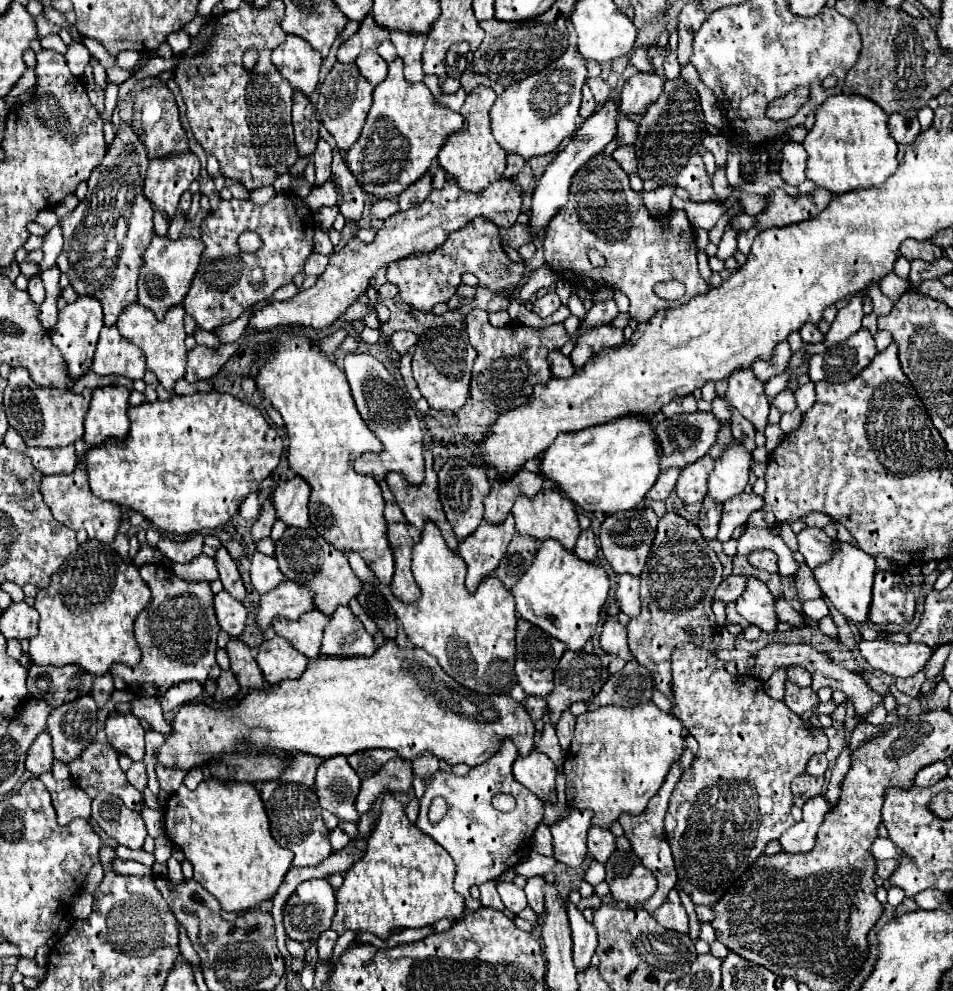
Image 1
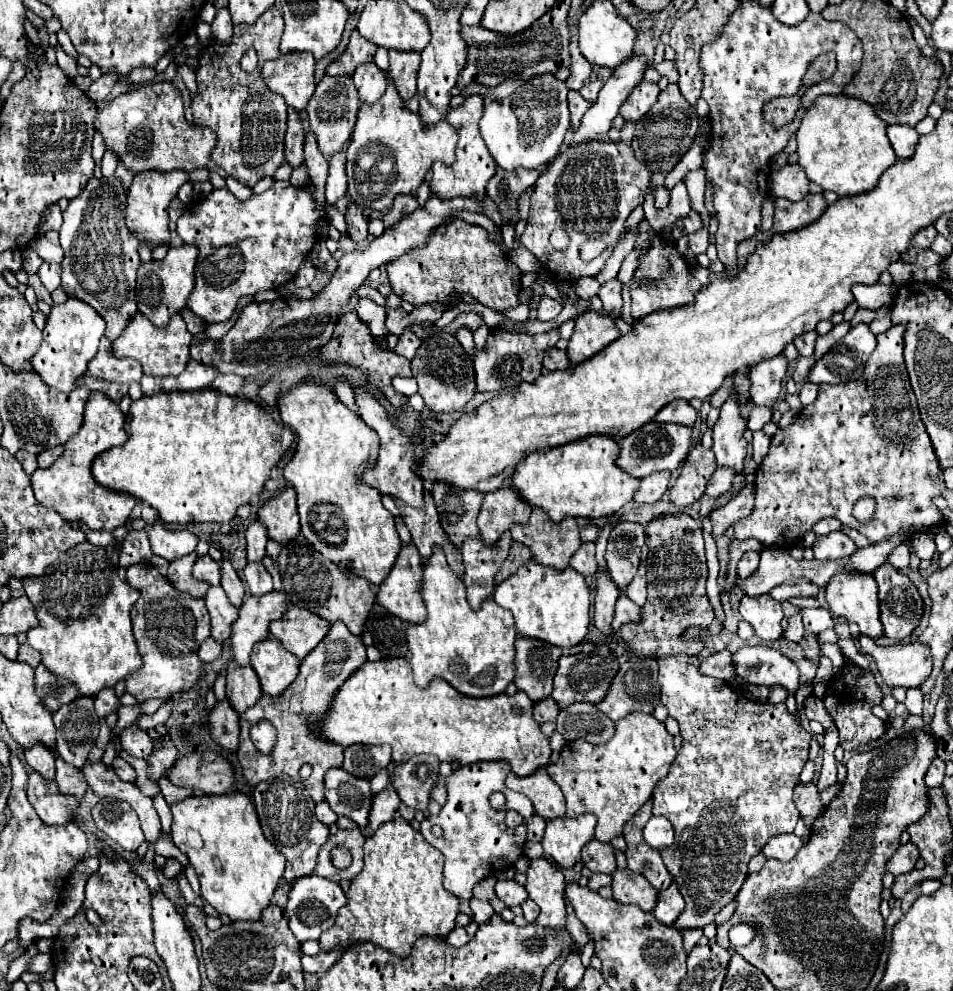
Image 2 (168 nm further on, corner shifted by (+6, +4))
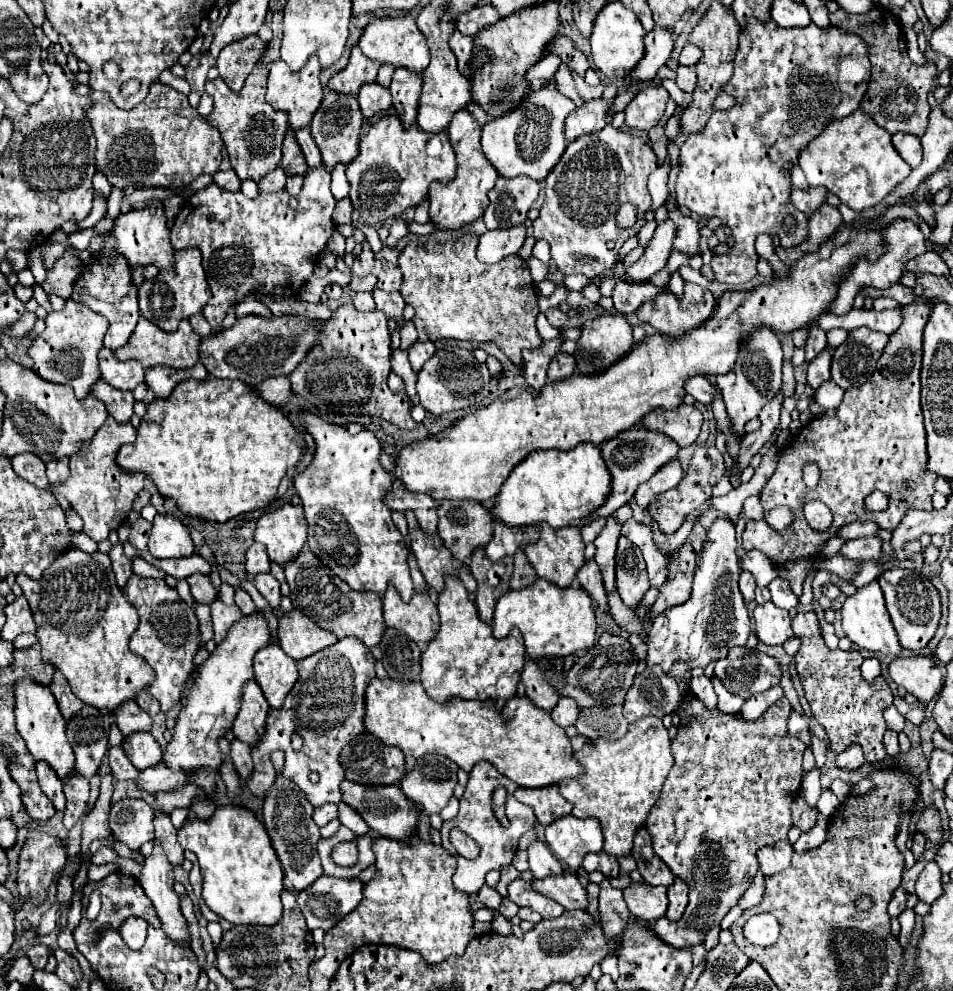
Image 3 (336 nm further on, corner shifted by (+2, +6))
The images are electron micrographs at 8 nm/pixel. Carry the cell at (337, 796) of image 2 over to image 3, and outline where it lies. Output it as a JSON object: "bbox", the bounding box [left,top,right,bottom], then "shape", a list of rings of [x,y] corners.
{"bbox":[341,780,419,838],"shape":[[[351,780],[341,782],[341,800],[349,804],[359,816],[367,822],[367,826],[377,836],[391,836],[391,838],[409,838],[417,826],[419,810],[405,798],[405,794],[397,786],[363,786]]]}

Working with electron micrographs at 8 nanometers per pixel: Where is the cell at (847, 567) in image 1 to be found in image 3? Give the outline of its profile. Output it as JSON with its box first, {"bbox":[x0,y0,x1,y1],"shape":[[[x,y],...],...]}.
{"bbox":[841,580,901,656],"shape":[[[873,580],[869,586],[857,588],[857,592],[853,596],[847,596],[843,602],[841,614],[843,614],[843,630],[851,638],[853,644],[857,644],[869,652],[879,652],[879,654],[889,654],[889,656],[901,654],[901,646],[897,642],[897,634],[895,634],[891,618],[887,614],[881,586],[877,580]]]}

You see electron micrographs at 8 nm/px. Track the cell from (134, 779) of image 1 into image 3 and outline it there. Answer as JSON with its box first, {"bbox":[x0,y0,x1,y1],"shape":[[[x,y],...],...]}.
{"bbox":[109,748,141,780],"shape":[[[109,748],[109,762],[111,762],[111,772],[115,778],[119,780],[137,780],[137,776],[141,774],[141,770],[137,770],[131,760],[125,756],[123,748]]]}

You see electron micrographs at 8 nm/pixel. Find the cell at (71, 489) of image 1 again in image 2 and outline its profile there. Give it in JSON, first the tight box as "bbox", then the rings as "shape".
{"bbox":[31,392,137,532],"shape":[[[91,392],[89,402],[85,406],[85,422],[81,430],[73,438],[69,438],[69,442],[65,444],[65,452],[51,468],[47,470],[39,468],[31,476],[35,498],[43,506],[57,510],[69,522],[83,520],[89,530],[113,532],[117,526],[123,526],[131,510],[135,508],[137,500],[133,500],[133,496],[125,496],[125,492],[109,492],[109,488],[101,488],[101,484],[93,480],[91,466],[95,456],[113,446],[125,444],[125,440],[127,440],[125,414],[119,410],[119,404],[111,402],[101,392]]]}

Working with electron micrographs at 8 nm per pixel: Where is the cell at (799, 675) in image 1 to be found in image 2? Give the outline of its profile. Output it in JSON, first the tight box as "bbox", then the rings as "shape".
{"bbox":[731,646,799,690],"shape":[[[743,646],[731,656],[731,662],[737,676],[747,684],[779,684],[789,690],[797,690],[799,686],[797,664],[769,646]]]}

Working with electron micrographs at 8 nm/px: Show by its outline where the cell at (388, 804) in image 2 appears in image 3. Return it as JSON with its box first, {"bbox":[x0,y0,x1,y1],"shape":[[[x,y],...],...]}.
{"bbox":[365,678,583,788],"shape":[[[373,678],[365,690],[365,732],[377,736],[383,744],[397,746],[405,754],[405,774],[413,770],[415,760],[425,756],[427,752],[443,754],[451,758],[459,768],[469,772],[475,762],[487,760],[491,762],[503,776],[511,778],[517,786],[525,788],[541,788],[557,784],[565,778],[573,778],[583,774],[581,766],[573,762],[571,744],[565,736],[563,728],[557,726],[547,710],[541,710],[535,706],[527,696],[515,696],[509,702],[505,702],[503,710],[497,710],[495,702],[481,702],[481,700],[463,700],[463,698],[451,698],[449,702],[435,702],[425,692],[423,684],[419,680],[401,682],[393,678]]]}

